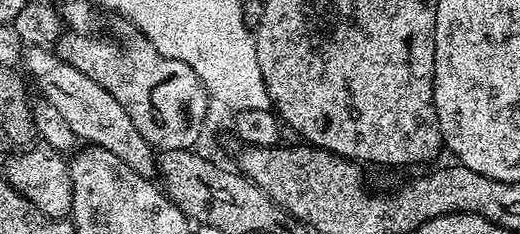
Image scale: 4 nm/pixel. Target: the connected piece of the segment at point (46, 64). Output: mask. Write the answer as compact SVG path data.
M30 48L28 54L30 57L26 60L25 75L38 83L40 96L60 110L61 117L68 122L79 141L108 150L108 154L116 154L116 158L136 170L136 174L147 178L159 175L156 149L144 138L144 134L140 134L140 130L136 130L132 118L128 118L128 110L124 110L124 106L120 106L120 102L116 102L116 98L112 98L112 94L108 94L100 82L92 82L88 74L80 74L76 66L61 60L57 51Z

